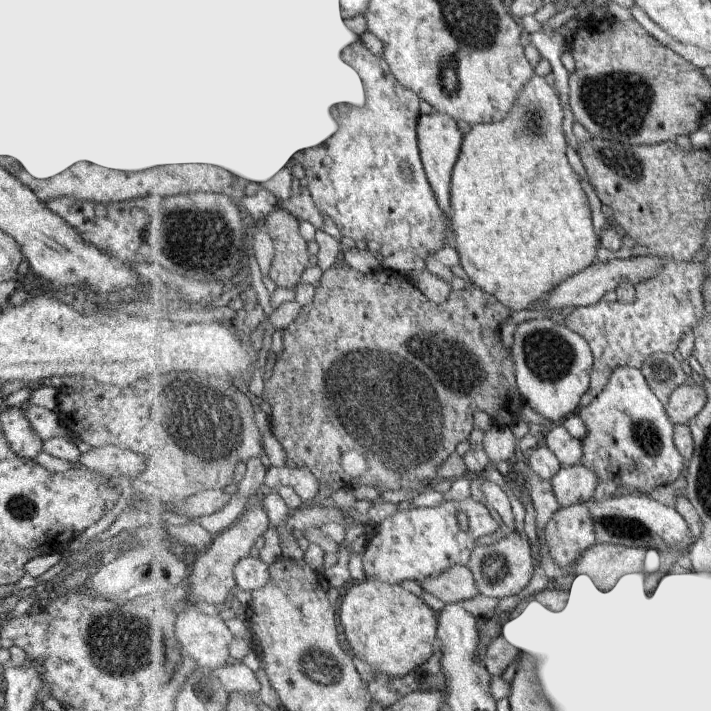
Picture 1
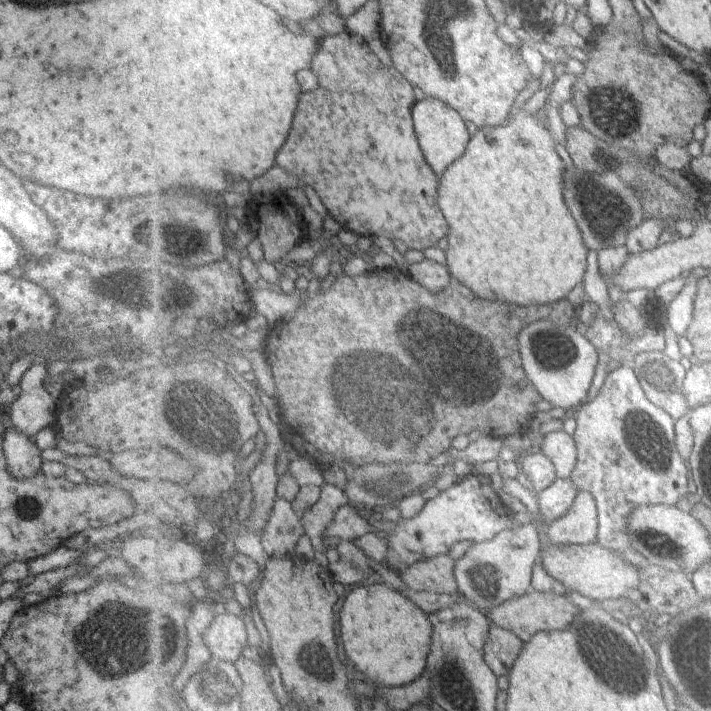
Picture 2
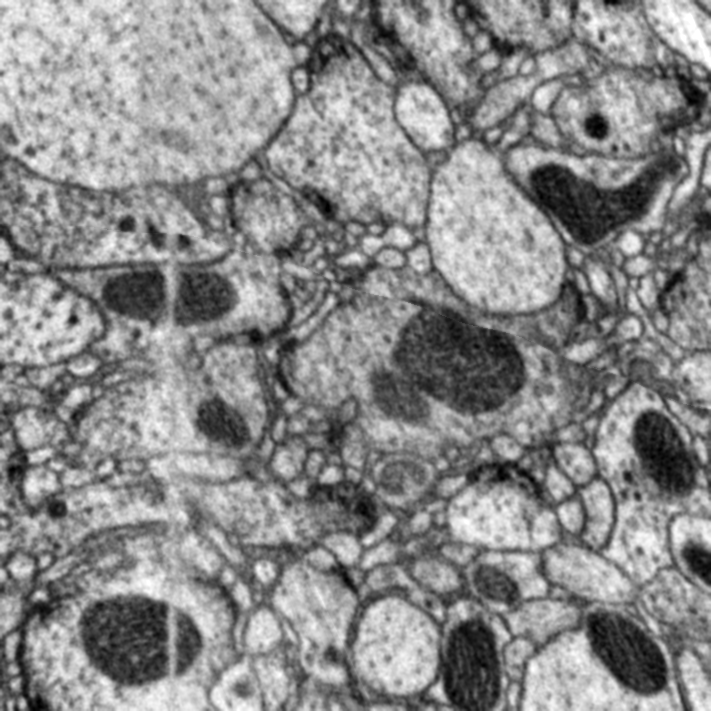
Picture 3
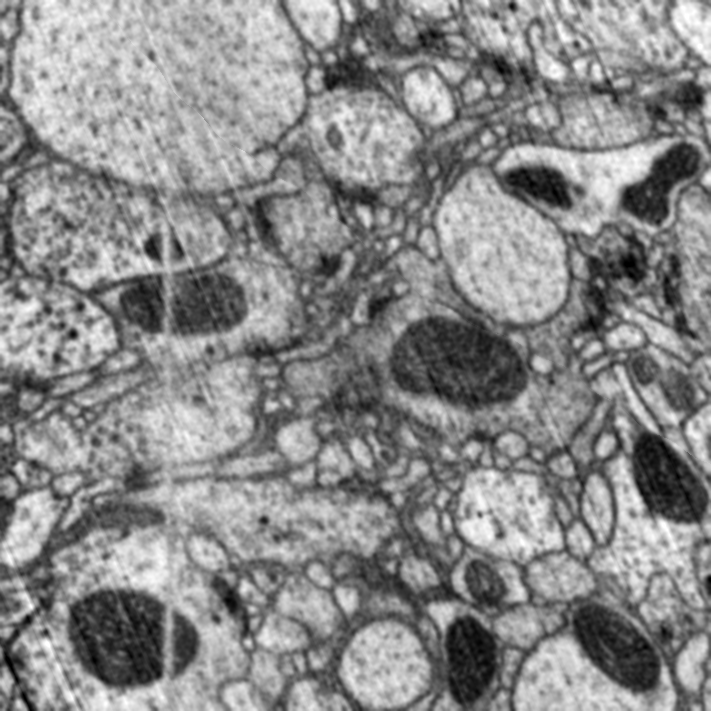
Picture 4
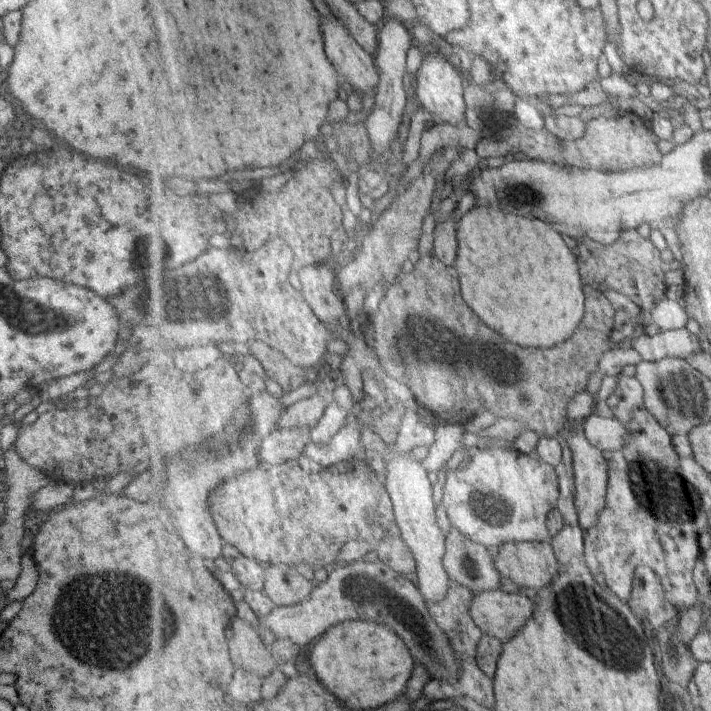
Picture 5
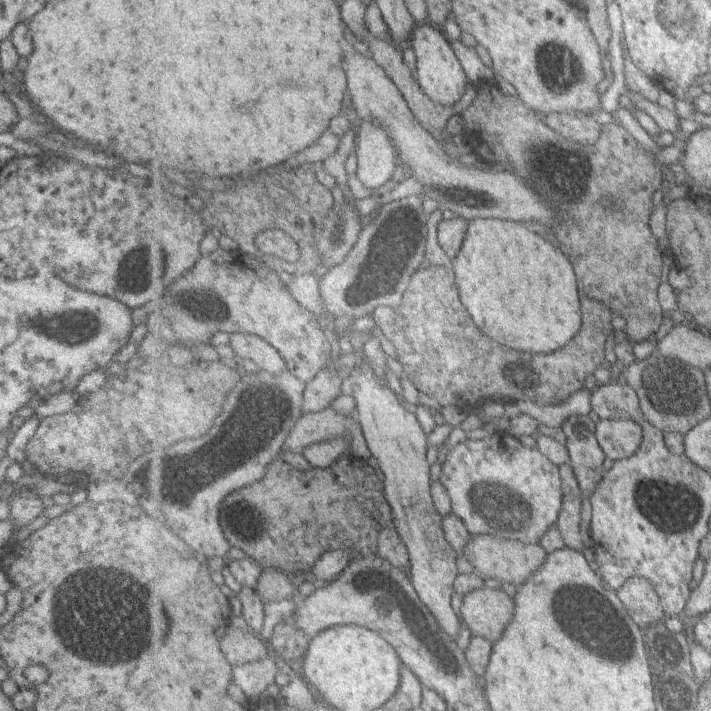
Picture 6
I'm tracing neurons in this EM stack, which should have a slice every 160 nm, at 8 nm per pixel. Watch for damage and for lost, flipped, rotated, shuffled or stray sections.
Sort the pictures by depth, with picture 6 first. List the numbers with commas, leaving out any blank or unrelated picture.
6, 5, 4, 3, 2, 1

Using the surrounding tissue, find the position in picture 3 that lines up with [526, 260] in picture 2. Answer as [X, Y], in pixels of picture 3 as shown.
[511, 256]

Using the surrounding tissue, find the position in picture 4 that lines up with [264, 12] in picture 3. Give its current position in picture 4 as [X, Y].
[266, 7]

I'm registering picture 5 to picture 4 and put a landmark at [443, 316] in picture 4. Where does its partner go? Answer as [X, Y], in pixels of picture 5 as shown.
[430, 307]

